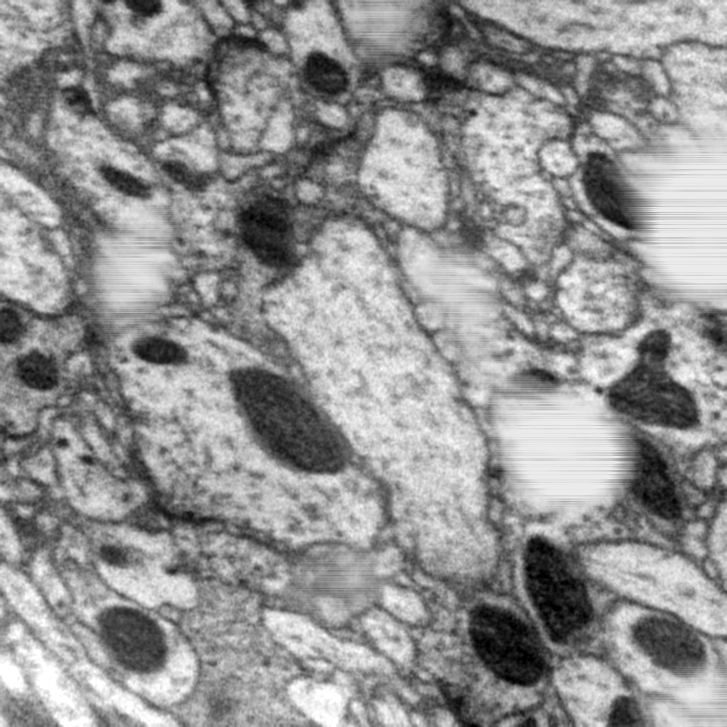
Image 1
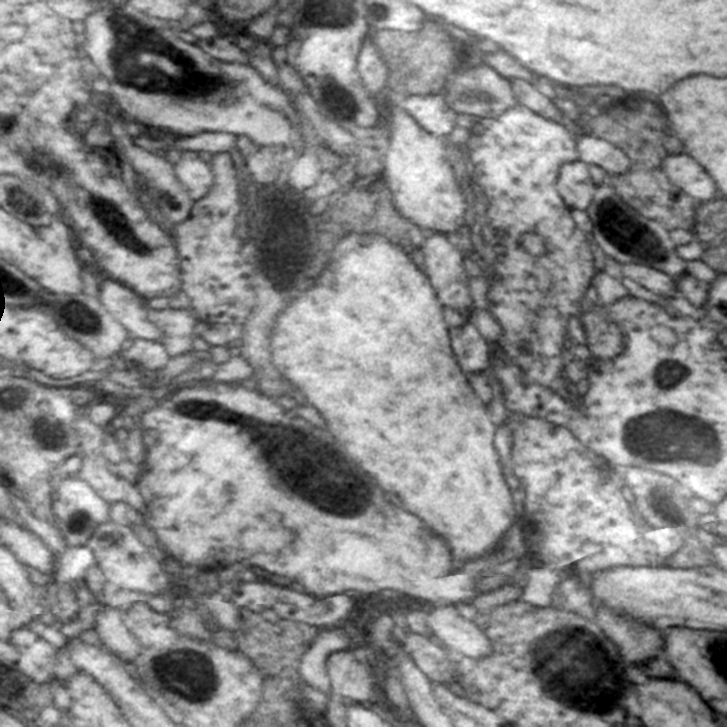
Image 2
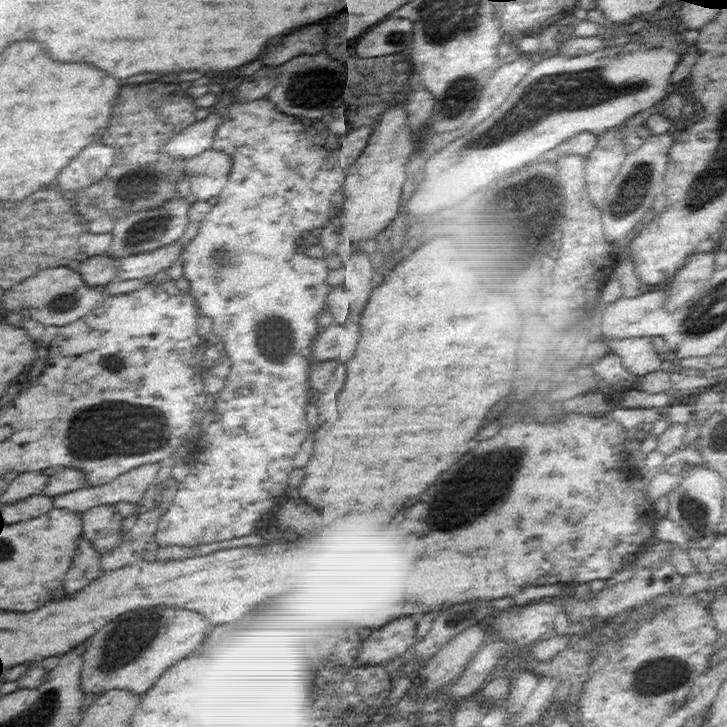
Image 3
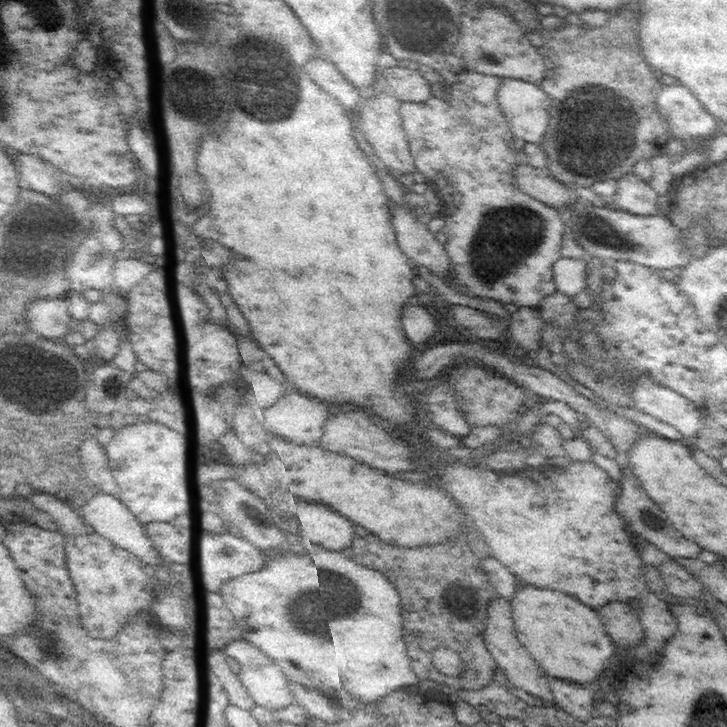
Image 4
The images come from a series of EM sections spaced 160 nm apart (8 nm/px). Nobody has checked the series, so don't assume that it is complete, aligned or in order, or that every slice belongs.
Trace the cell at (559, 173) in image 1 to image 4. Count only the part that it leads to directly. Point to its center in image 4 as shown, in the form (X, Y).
(527, 109)

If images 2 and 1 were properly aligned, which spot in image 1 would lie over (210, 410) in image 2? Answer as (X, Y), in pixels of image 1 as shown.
(194, 357)

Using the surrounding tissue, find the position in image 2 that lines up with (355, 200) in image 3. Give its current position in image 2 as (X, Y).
(433, 166)

